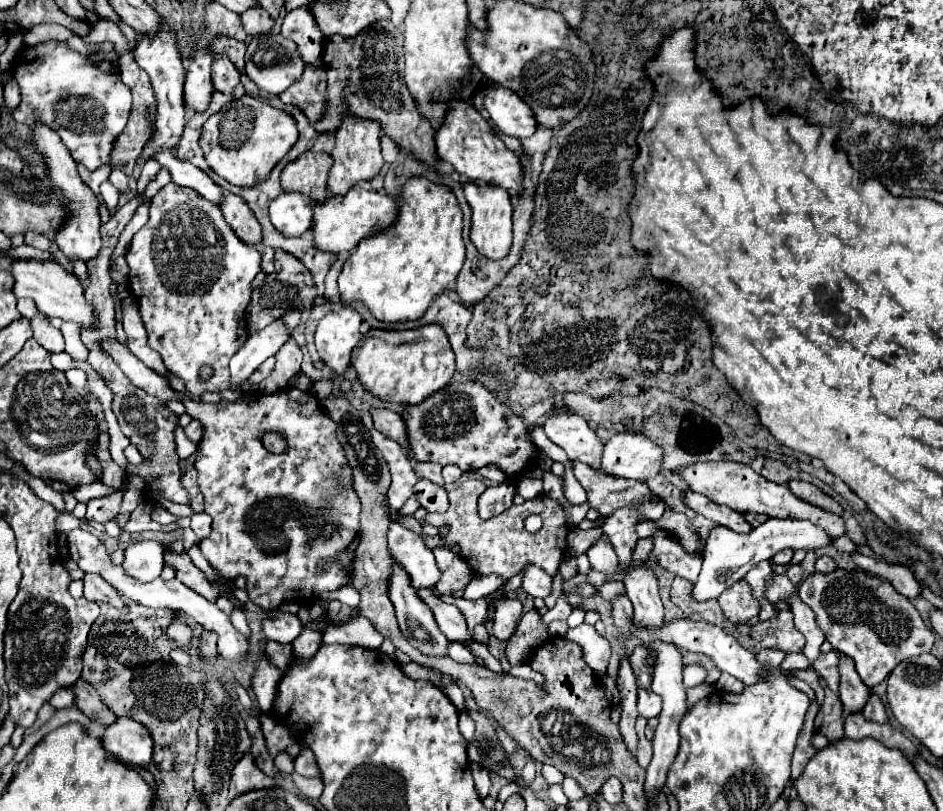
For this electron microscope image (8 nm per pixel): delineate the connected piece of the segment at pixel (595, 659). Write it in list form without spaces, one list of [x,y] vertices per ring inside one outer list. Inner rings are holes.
[[[583,623],[575,629],[569,629],[565,637],[583,647],[585,661],[597,675],[605,675],[605,669],[607,669],[607,663],[609,663],[609,657],[611,657],[611,645],[603,635],[599,635],[595,631],[593,625]]]

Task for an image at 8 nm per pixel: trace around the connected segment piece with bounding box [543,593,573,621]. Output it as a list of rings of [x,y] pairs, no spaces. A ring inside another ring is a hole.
[[[563,593],[563,595],[561,595],[561,599],[556,602],[555,607],[553,607],[553,609],[549,609],[549,611],[543,615],[543,621],[553,621],[553,619],[561,619],[561,621],[567,620],[573,607],[568,603],[565,597],[567,597],[567,595]]]

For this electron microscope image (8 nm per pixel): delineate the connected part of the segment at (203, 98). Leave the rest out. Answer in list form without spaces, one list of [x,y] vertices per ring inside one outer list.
[[[205,49],[203,53],[195,55],[187,65],[187,77],[185,77],[185,107],[191,107],[195,111],[203,111],[213,93],[211,85],[211,65],[215,61],[215,53]]]

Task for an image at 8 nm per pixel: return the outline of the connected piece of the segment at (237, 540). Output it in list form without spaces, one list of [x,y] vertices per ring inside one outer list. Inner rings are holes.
[[[117,339],[109,343],[103,341],[105,351],[109,351],[119,367],[133,379],[133,383],[147,393],[155,395],[161,401],[177,399],[185,405],[187,413],[203,423],[203,437],[199,441],[199,451],[195,457],[197,467],[197,481],[199,489],[205,497],[205,513],[213,517],[211,535],[199,543],[203,557],[227,579],[245,577],[247,579],[247,593],[249,599],[265,609],[277,609],[283,601],[305,601],[309,597],[321,595],[323,591],[341,589],[351,581],[345,577],[345,571],[337,565],[329,565],[323,575],[317,575],[317,563],[321,559],[335,559],[343,553],[343,549],[355,539],[359,531],[359,497],[353,489],[353,473],[347,465],[343,447],[335,437],[337,425],[319,409],[319,401],[315,395],[289,387],[277,393],[263,393],[259,395],[241,395],[235,403],[221,401],[221,403],[203,403],[195,401],[181,391],[175,391],[165,377],[143,365],[127,347],[123,347]],[[265,433],[281,433],[287,439],[287,451],[281,455],[269,453],[263,447]]]

